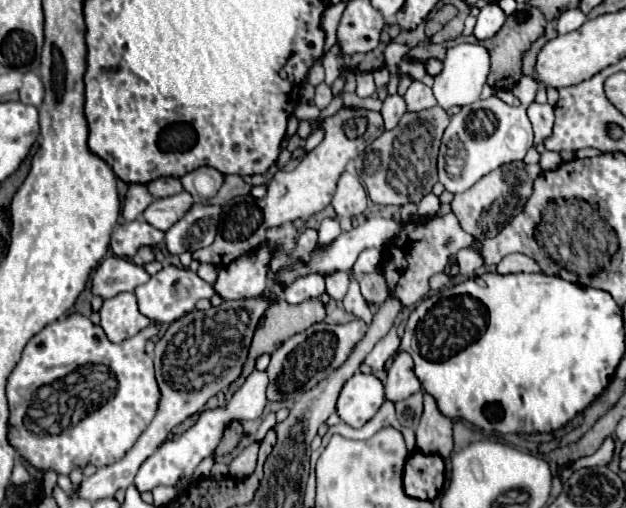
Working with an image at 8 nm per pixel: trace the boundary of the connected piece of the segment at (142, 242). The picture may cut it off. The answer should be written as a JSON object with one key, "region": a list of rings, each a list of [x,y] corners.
{"region":[[[143,218],[119,224],[111,234],[111,250],[121,258],[133,258],[143,246],[157,246],[163,240],[163,232],[153,228]]]}

